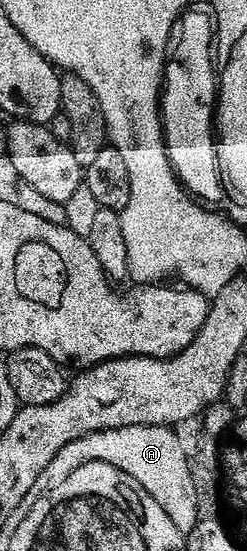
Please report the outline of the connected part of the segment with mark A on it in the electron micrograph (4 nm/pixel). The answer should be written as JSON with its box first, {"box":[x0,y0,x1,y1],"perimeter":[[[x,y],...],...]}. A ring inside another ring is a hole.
{"box":[83,427,198,533],"perimeter":[[[125,427],[100,431],[89,436],[83,444],[85,460],[94,463],[107,463],[120,469],[128,477],[138,482],[138,486],[146,491],[172,517],[172,525],[180,533],[193,531],[198,524],[196,490],[192,483],[190,465],[186,463],[185,451],[180,449],[174,431],[169,427]]]}

